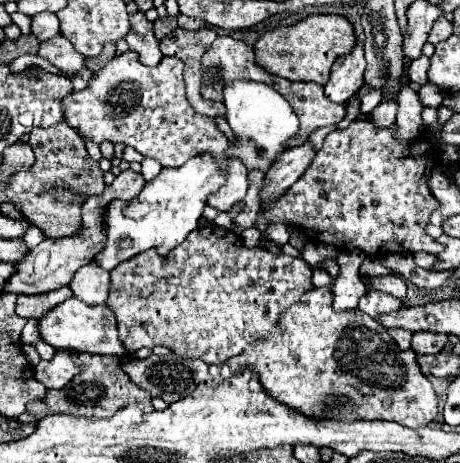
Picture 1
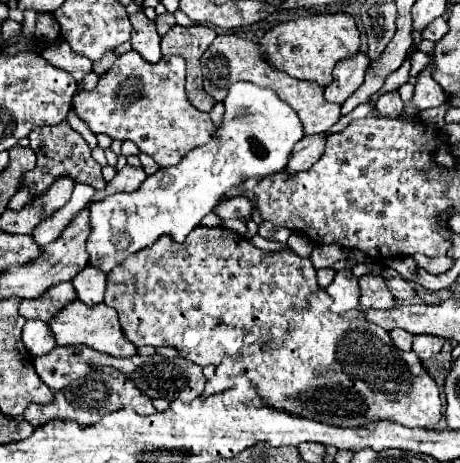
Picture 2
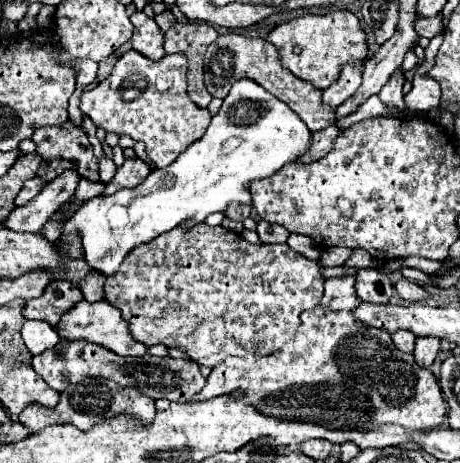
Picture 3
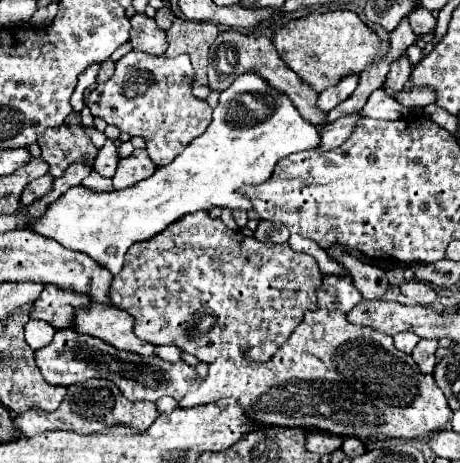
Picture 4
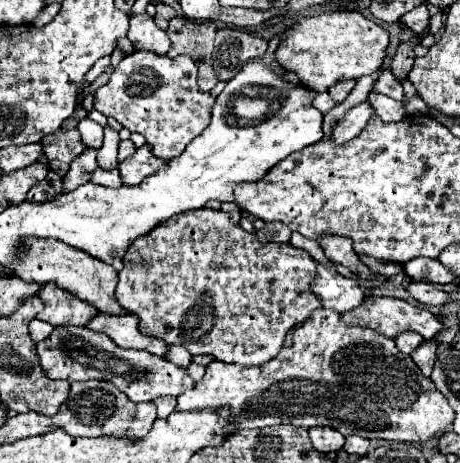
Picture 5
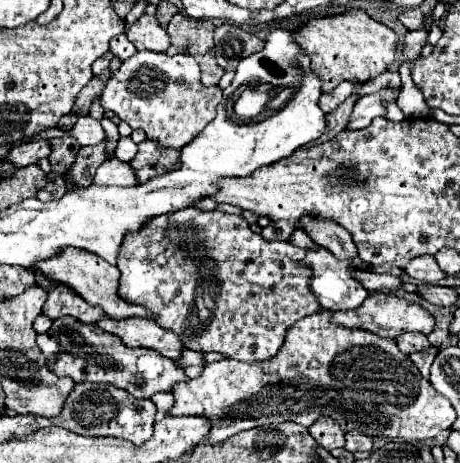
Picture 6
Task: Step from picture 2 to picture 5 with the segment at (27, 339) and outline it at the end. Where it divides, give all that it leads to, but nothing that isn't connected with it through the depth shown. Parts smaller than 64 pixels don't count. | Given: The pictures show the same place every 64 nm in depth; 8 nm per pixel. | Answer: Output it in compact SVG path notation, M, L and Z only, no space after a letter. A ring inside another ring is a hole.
M34 318L34 320L28 324L28 330L30 330L32 342L42 342L44 338L48 338L48 336L52 334L54 326L48 324L48 322L42 322L42 320L36 320L36 318Z

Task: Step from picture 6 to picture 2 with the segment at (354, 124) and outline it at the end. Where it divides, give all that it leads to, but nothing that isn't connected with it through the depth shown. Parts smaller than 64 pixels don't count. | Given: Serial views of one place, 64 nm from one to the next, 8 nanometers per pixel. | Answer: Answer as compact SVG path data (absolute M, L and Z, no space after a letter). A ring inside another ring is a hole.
M316 134L316 136L304 136L296 148L292 148L292 156L288 164L284 166L284 172L288 176L294 176L298 172L308 170L316 160L320 160L326 144L326 134Z

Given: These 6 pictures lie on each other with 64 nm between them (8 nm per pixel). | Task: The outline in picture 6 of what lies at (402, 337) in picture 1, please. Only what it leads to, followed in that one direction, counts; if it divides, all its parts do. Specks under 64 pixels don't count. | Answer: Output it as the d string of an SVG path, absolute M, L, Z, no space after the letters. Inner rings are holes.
M406 332L400 338L396 338L396 342L398 342L400 352L404 352L404 354L412 354L412 352L420 352L424 348L430 348L428 338L420 332Z

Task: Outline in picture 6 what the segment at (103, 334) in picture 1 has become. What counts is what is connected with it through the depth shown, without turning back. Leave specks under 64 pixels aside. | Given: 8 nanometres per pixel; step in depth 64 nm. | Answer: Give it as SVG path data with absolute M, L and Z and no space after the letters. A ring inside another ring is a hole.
M102 316L96 326L118 336L128 348L150 348L174 362L180 358L180 340L176 340L172 332L164 332L164 328L156 328L156 324L152 324L148 318L132 316L114 320L110 316Z

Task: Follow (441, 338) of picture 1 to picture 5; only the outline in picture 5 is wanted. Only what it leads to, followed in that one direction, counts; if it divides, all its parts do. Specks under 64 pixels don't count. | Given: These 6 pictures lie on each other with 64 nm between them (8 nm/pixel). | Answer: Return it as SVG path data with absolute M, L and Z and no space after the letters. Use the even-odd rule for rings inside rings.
M434 340L422 342L410 356L418 364L418 368L422 370L422 374L430 376L432 368L434 368L434 362L436 362L436 342Z

